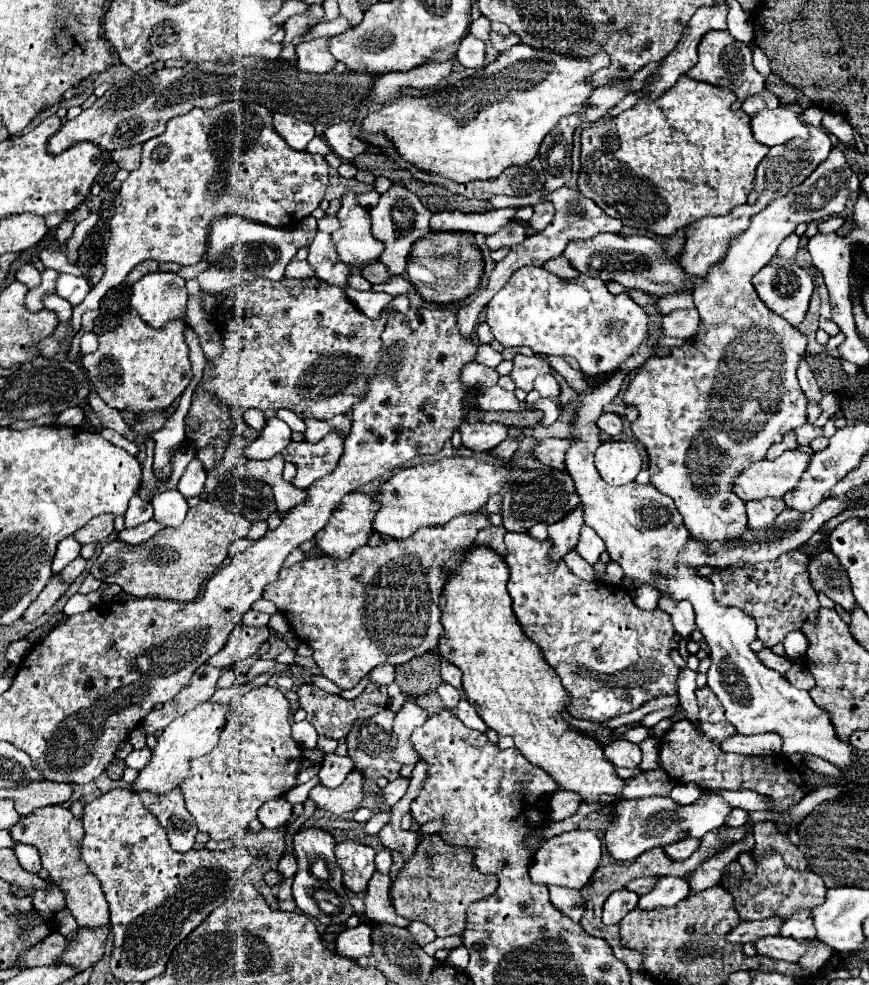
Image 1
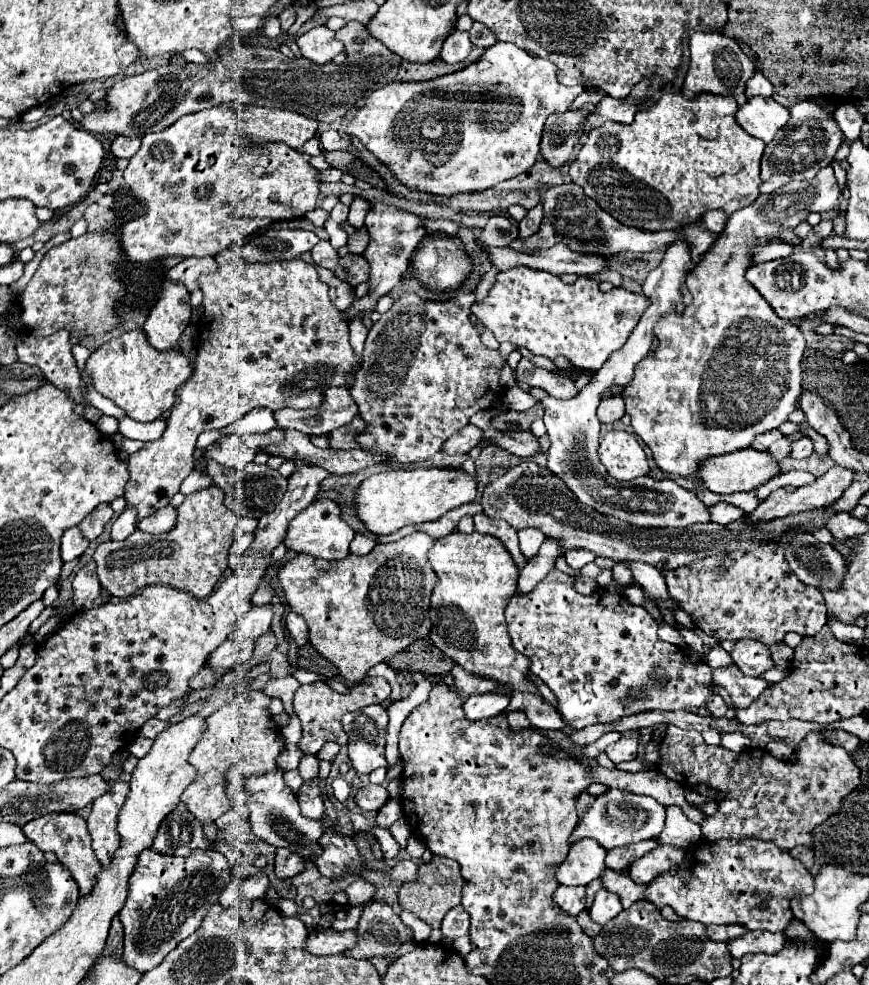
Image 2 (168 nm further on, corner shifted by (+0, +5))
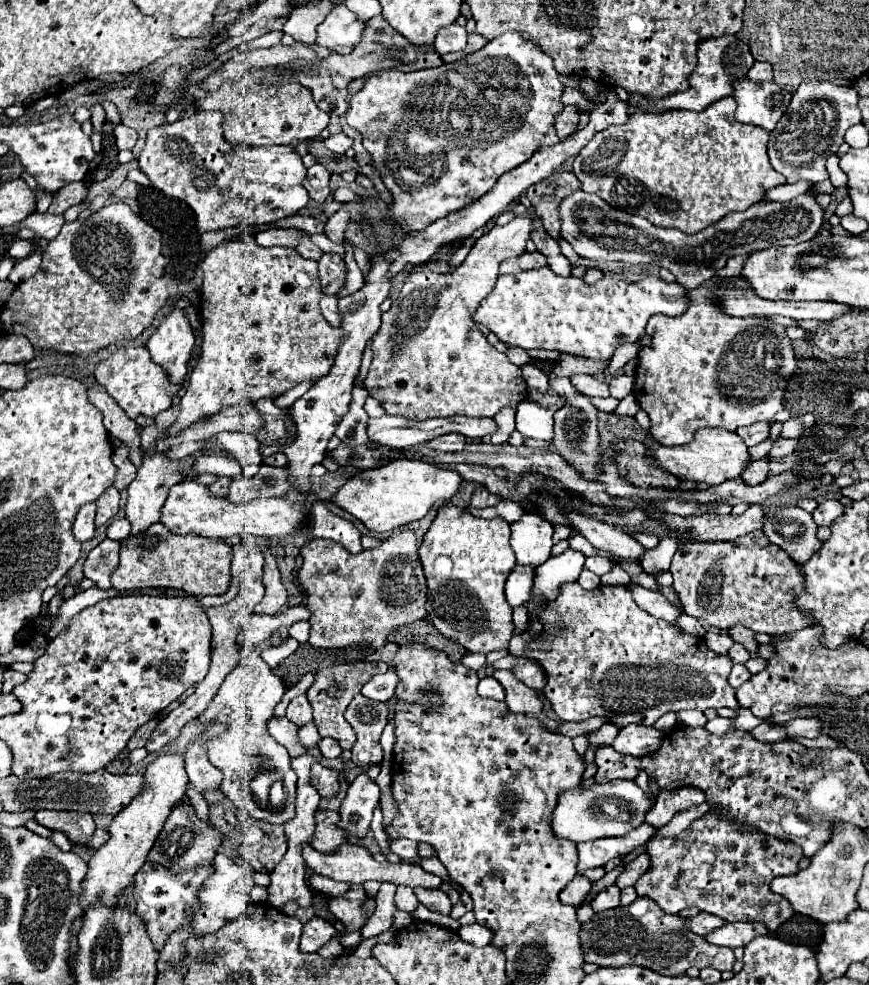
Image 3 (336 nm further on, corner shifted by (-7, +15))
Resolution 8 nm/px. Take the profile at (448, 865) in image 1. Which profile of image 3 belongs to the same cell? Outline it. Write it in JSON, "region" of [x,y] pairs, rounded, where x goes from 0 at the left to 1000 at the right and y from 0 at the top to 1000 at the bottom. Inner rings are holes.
{"region":[[[476,903],[476,909],[481,911],[481,915],[493,921],[495,925],[516,929],[520,923],[520,917],[516,913],[516,907],[511,907],[509,903]]]}

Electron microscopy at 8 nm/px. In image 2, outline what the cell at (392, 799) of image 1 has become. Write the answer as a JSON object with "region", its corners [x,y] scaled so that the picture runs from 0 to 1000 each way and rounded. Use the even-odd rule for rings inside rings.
{"region":[[[422,797],[418,801],[411,801],[409,815],[413,821],[420,823],[434,823],[445,813],[445,801],[441,797]]]}

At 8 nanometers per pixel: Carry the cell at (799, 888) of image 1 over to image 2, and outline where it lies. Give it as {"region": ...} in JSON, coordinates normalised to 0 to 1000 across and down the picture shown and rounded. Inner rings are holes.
{"region":[[[827,852],[827,854],[802,854],[788,862],[788,872],[758,886],[742,903],[740,913],[751,917],[756,925],[761,925],[765,919],[770,919],[781,931],[804,935],[809,939],[816,937],[830,937],[830,939],[855,939],[860,943],[880,943],[887,947],[896,947],[906,943],[906,937],[910,935],[910,923],[908,915],[910,909],[933,907],[936,905],[938,890],[922,878],[919,872],[913,872],[906,862],[894,860],[885,854],[873,852],[860,852],[855,856],[841,856],[841,852]]]}

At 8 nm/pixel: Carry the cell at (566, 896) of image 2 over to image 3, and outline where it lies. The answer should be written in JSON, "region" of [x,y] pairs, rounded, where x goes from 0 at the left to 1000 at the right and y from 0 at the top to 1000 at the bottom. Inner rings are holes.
{"region":[[[663,888],[663,890],[649,901],[649,905],[644,907],[644,915],[651,917],[651,919],[658,919],[658,921],[667,921],[670,915],[672,915],[672,911],[677,909],[679,901],[681,901],[681,894],[679,894],[677,890]]]}

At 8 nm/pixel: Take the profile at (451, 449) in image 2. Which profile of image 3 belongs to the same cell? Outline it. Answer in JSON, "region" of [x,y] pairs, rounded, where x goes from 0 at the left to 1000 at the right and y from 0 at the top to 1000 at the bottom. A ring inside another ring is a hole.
{"region":[[[516,440],[516,442],[509,442],[504,446],[497,446],[493,448],[493,454],[495,456],[502,456],[502,458],[532,458],[536,456],[536,444],[527,444],[527,440]]]}

